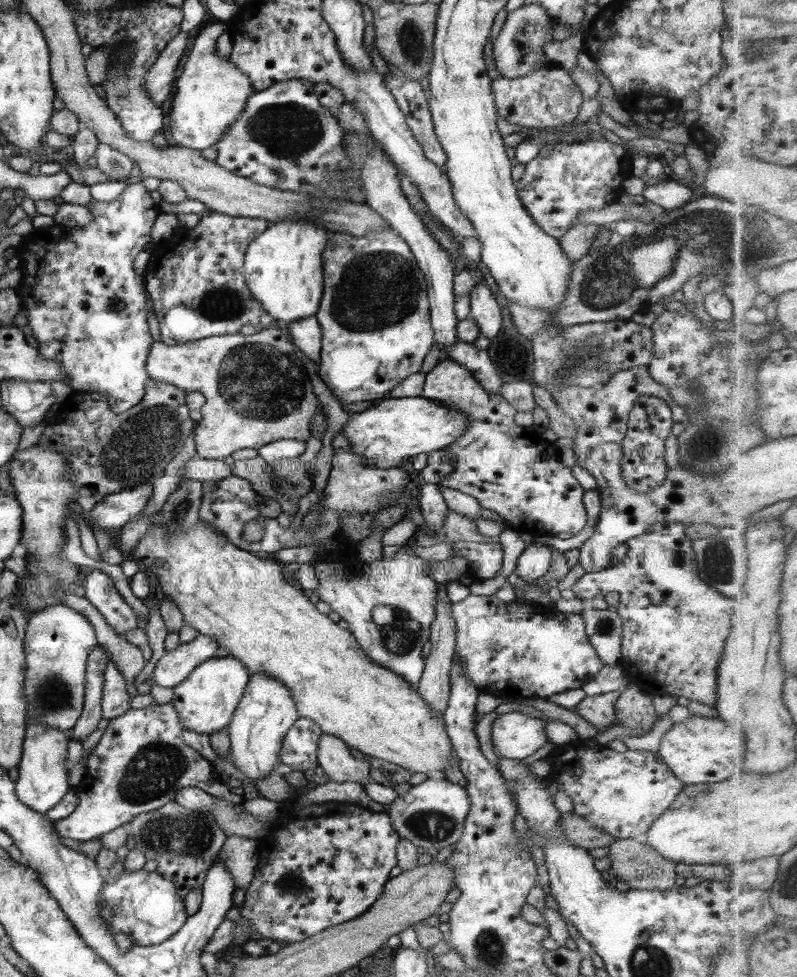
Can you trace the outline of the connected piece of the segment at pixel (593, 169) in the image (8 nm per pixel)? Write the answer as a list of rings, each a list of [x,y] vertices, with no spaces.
[[[578,140],[572,144],[542,145],[538,157],[525,164],[517,193],[528,214],[546,234],[562,238],[584,213],[614,204],[624,193],[622,181],[633,176],[629,150],[598,140]]]

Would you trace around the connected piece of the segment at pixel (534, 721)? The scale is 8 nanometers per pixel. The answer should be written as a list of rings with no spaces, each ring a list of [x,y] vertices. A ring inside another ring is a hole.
[[[512,711],[498,714],[492,723],[493,750],[499,758],[522,760],[549,741],[543,717]]]

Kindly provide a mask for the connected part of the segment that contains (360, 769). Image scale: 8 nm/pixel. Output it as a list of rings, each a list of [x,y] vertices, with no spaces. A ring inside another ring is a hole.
[[[323,733],[317,742],[318,776],[330,781],[368,782],[368,761],[356,760],[349,746],[337,736]]]

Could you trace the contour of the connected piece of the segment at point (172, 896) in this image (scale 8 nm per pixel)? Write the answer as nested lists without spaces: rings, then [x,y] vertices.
[[[144,869],[134,872],[125,870],[118,878],[114,878],[114,882],[108,881],[106,877],[97,906],[100,918],[109,926],[112,935],[123,932],[140,946],[166,942],[183,927],[189,917],[174,883],[156,871],[148,872]]]

